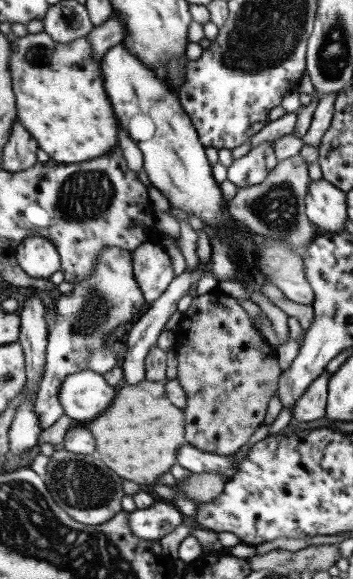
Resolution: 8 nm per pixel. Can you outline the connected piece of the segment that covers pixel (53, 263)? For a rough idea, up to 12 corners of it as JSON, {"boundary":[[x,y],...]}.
{"boundary":[[31,235],[16,246],[19,266],[31,278],[60,270],[55,245]]}

